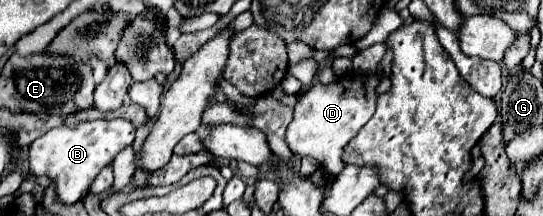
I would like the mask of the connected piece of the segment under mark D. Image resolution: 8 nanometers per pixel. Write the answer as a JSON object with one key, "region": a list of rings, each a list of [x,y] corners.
{"region":[[[346,74],[332,84],[314,84],[308,92],[302,92],[294,106],[294,118],[288,126],[288,146],[298,156],[314,156],[322,170],[330,176],[338,176],[344,168],[344,146],[360,132],[360,128],[372,118],[378,100],[378,78],[350,78],[358,74]]]}

